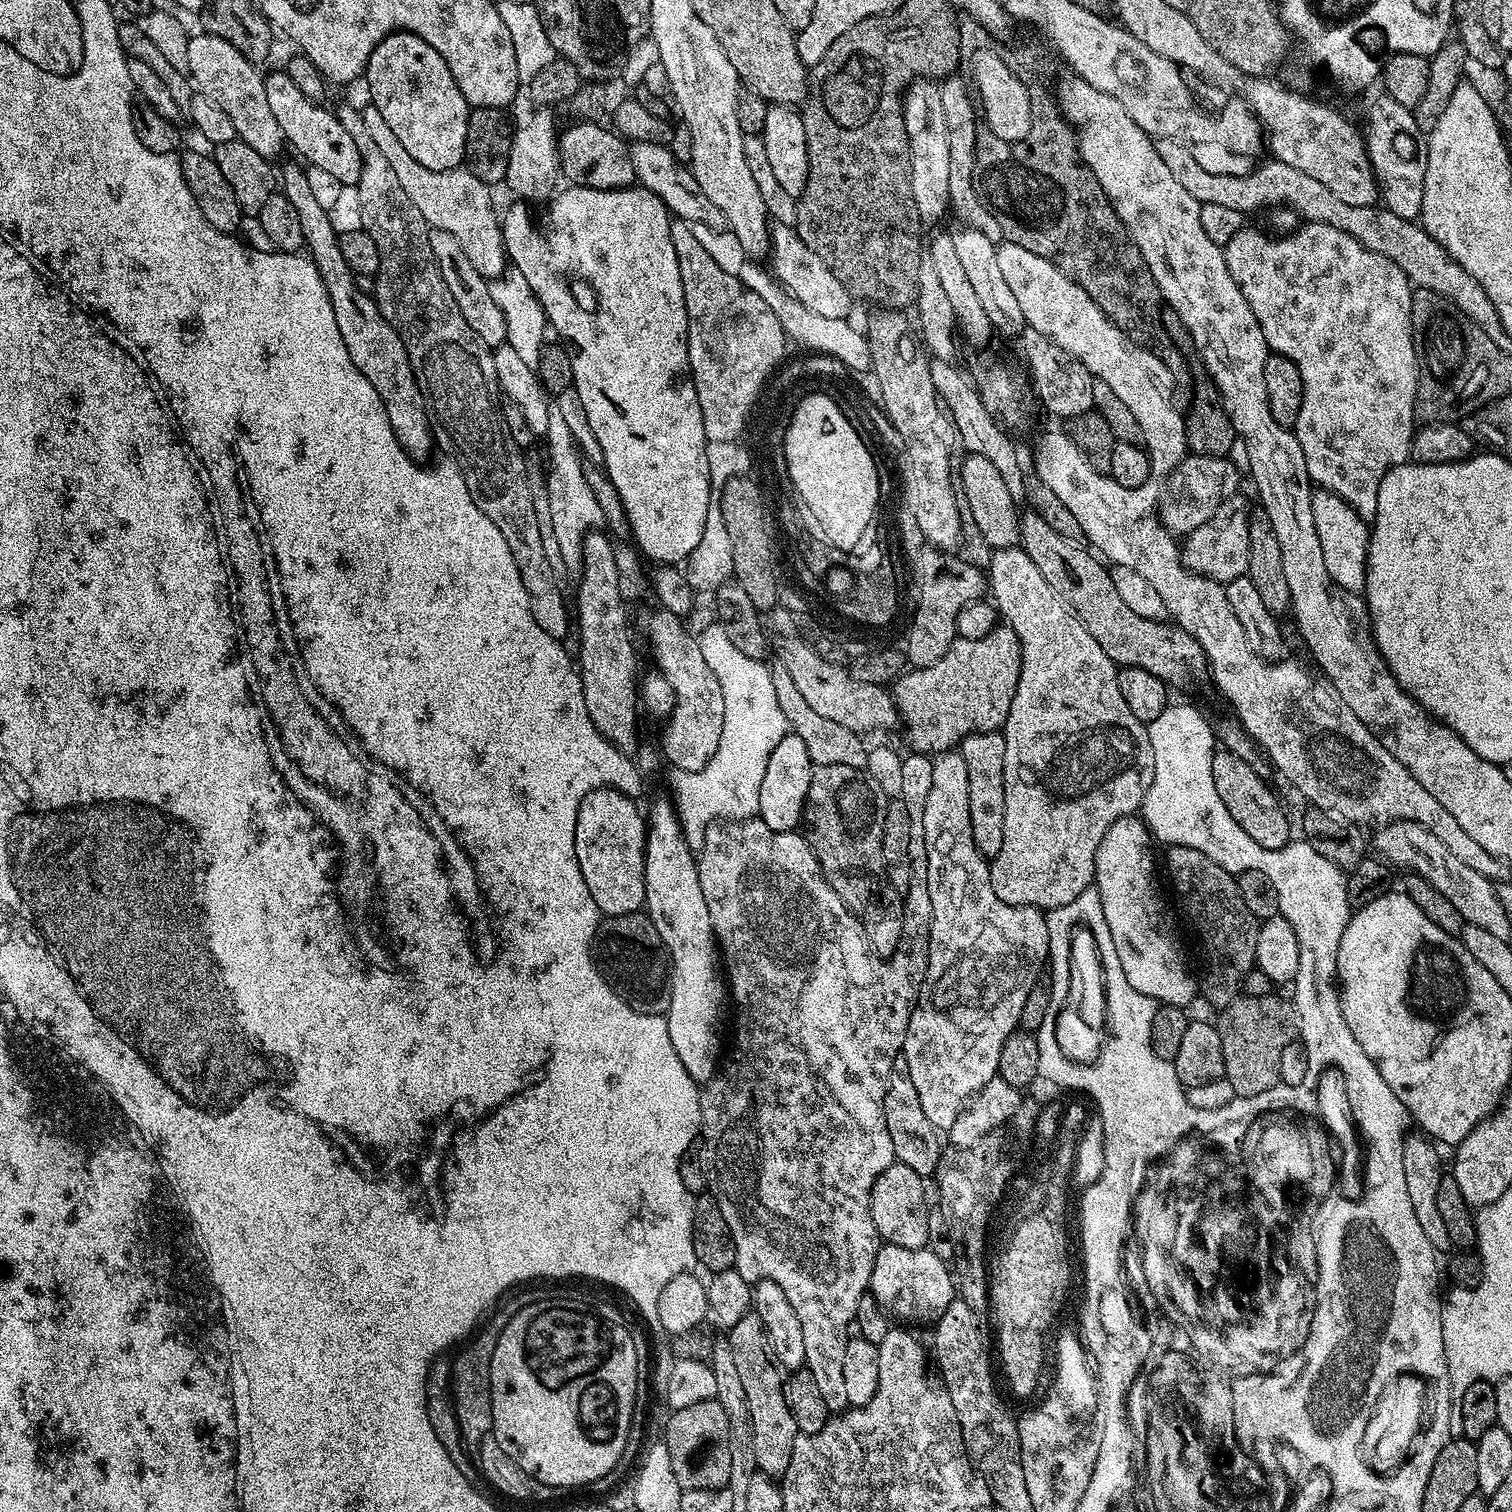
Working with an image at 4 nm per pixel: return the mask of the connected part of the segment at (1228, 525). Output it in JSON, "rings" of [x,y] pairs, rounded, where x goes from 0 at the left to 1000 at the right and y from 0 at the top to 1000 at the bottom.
{"rings":[[[815,327],[804,335],[803,340],[795,348],[782,355],[780,360],[780,370],[783,375],[791,381],[797,381],[804,384],[808,387],[812,387],[815,384],[823,380],[825,377],[825,342],[827,333]]]}

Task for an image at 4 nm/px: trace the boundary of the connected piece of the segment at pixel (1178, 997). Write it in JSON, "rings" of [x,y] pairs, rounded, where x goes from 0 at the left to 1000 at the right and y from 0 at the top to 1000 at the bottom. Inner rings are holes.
{"rings":[[[753,539],[741,540],[734,549],[731,549],[731,554],[726,560],[725,565],[725,581],[724,587],[728,592],[729,604],[734,612],[734,620],[737,620],[737,628],[739,628],[739,636],[742,636],[742,642],[745,649],[755,657],[767,664],[786,665],[792,659],[792,648],[788,646],[786,638],[783,636],[783,630],[778,622],[778,614],[772,606],[772,601],[765,588],[765,571],[762,569],[763,554],[759,546]]]}

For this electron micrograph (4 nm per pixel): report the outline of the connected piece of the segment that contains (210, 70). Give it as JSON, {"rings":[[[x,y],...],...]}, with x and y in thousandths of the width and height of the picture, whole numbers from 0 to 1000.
{"rings":[[[136,21],[126,23],[124,29],[124,44],[124,48],[132,63],[141,65],[147,71],[151,76],[159,93],[167,97],[177,106],[181,106],[189,98],[186,84],[177,67],[175,50],[153,28]]]}

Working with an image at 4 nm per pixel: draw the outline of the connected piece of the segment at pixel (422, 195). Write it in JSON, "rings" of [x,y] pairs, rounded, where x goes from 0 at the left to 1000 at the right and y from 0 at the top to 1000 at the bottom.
{"rings":[[[245,67],[240,69],[241,80],[247,91],[250,99],[253,99],[255,107],[258,107],[261,115],[263,115],[263,120],[266,120],[266,126],[271,130],[271,134],[279,139],[279,144],[290,152],[295,152],[295,155],[300,155],[308,165],[308,171],[311,171],[313,179],[321,184],[331,184],[334,182],[333,177],[337,177],[336,168],[333,165],[333,152],[329,145],[329,140],[325,138],[325,130],[323,122],[319,122],[312,114],[306,110],[298,111],[298,112],[282,112],[279,107],[274,107],[269,99],[266,99],[266,94],[258,83],[253,79],[253,75]]]}

